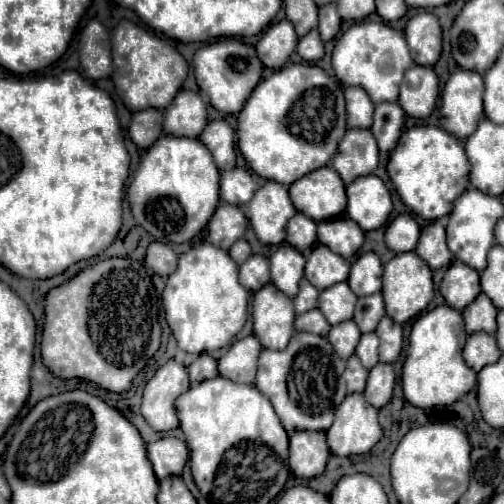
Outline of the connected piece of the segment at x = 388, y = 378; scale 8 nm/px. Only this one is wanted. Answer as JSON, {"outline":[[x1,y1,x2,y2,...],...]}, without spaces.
{"outline":[[375,364,369,370,367,388,363,394,365,394,367,402,371,402,371,406,375,406,379,410,391,400,393,384,395,384,395,372,393,372,391,364]]}

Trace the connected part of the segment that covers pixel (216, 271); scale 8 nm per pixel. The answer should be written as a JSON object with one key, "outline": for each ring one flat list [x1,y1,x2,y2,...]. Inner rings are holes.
{"outline":[[203,242,199,246,193,246,185,254,179,256,175,272,167,278,165,290,163,290,163,308,165,308,165,320,179,344,181,350,191,354,201,352,213,352,223,346,227,346,243,328,247,320,247,300,249,292,239,284,237,280,237,264,229,256,227,250,219,250,217,246,211,246,209,242]]}

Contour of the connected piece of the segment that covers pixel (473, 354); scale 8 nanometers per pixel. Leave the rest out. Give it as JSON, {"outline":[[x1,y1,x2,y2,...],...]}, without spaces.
{"outline":[[471,334,465,350,463,350,463,358,467,362,467,366,471,366,475,372,479,372,483,366,487,364,495,364,501,356,501,350,497,348,495,336,493,334]]}

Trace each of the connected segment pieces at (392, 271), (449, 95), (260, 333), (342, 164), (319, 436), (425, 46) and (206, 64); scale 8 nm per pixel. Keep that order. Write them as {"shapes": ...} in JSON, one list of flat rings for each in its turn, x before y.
{"shapes":[[[415,252,397,254,393,260,389,260,385,264,385,272,383,272,383,298,385,298,387,316,391,316,399,324,409,322,419,312,423,312,427,308,427,304,431,302,431,298,433,298,431,268,421,258,417,258]],[[457,70,445,82,441,94,441,126,465,140,483,118,483,76,473,70]],[[273,284,263,286,253,296,253,326,263,348,283,350,293,334,293,300]],[[347,128,347,134,339,142,339,150,331,166,339,172,345,184,351,184,355,178,363,174,373,174,377,162,379,162,379,150,371,130]],[[293,432,289,436,289,468,299,478,321,476,329,460,325,432]],[[419,12,405,26,405,38,411,48,411,58,421,66,433,66,441,56,443,32,435,14]],[[223,38,213,44,207,44,195,52,193,70,195,70,197,86,199,86,201,94,205,94,209,98,211,106,225,114,237,114,243,108,245,100,249,98,251,90,261,80,263,64,257,58,257,52,253,46,233,40,233,38]]]}

